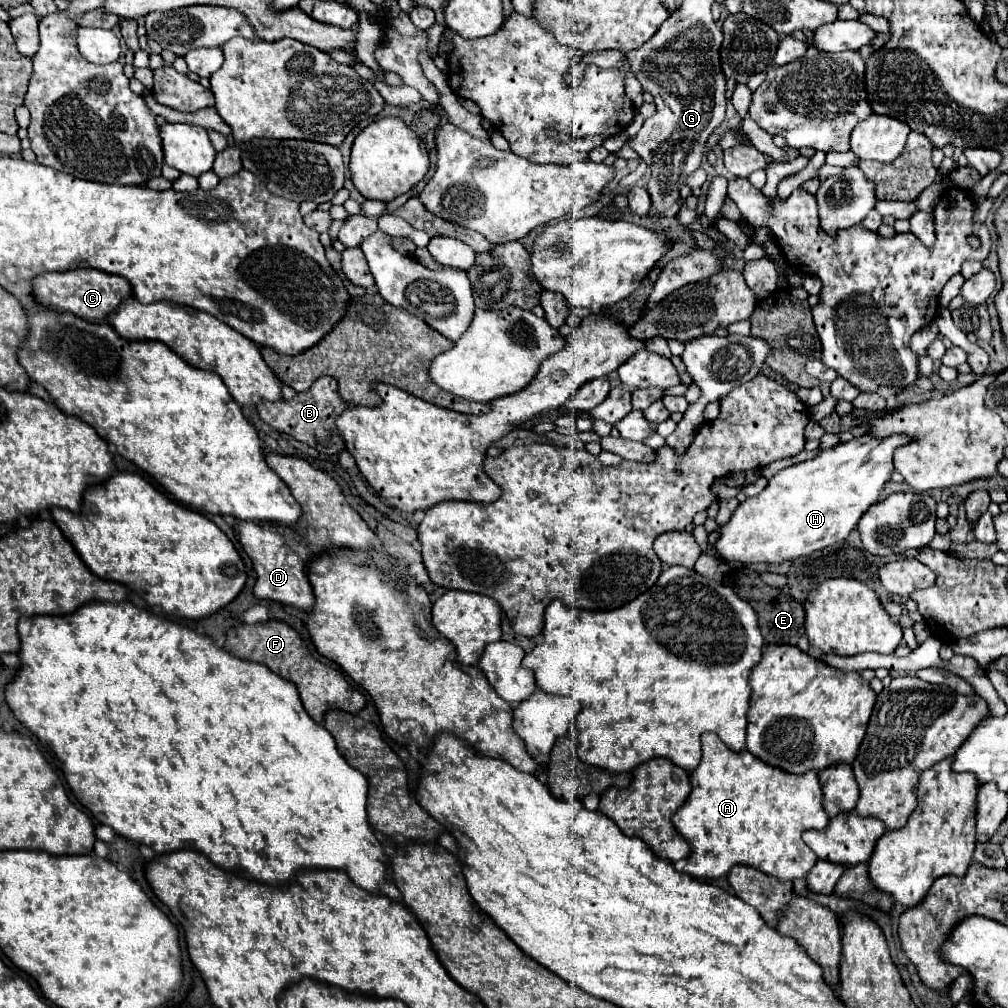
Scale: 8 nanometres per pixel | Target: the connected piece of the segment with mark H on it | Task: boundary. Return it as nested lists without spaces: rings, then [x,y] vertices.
[[[864,433],[860,437],[854,437],[852,441],[824,449],[814,459],[782,469],[778,475],[774,475],[768,481],[766,489],[760,495],[748,497],[744,503],[740,503],[732,519],[724,527],[720,527],[720,539],[714,545],[718,555],[724,561],[738,561],[738,563],[782,563],[802,555],[810,555],[838,541],[844,541],[850,535],[850,531],[858,525],[860,517],[872,505],[878,503],[880,493],[884,491],[886,483],[894,473],[894,459],[892,459],[894,451],[904,443],[910,443],[910,437],[890,435],[878,439]]]

